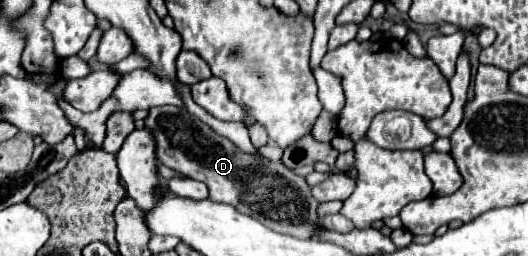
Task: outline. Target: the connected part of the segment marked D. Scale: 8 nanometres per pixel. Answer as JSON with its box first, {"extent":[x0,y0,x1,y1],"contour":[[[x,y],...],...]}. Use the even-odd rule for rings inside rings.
{"extent":[145,106,319,238],"contour":[[[155,106],[145,118],[145,128],[155,134],[157,142],[157,160],[175,172],[189,176],[207,184],[209,200],[235,206],[247,216],[263,222],[275,232],[283,232],[297,238],[311,238],[313,226],[319,220],[315,214],[317,200],[311,196],[311,188],[305,184],[305,178],[291,174],[285,166],[275,164],[267,158],[259,160],[249,154],[243,154],[231,140],[215,134],[207,124],[197,116],[179,106]]]}

